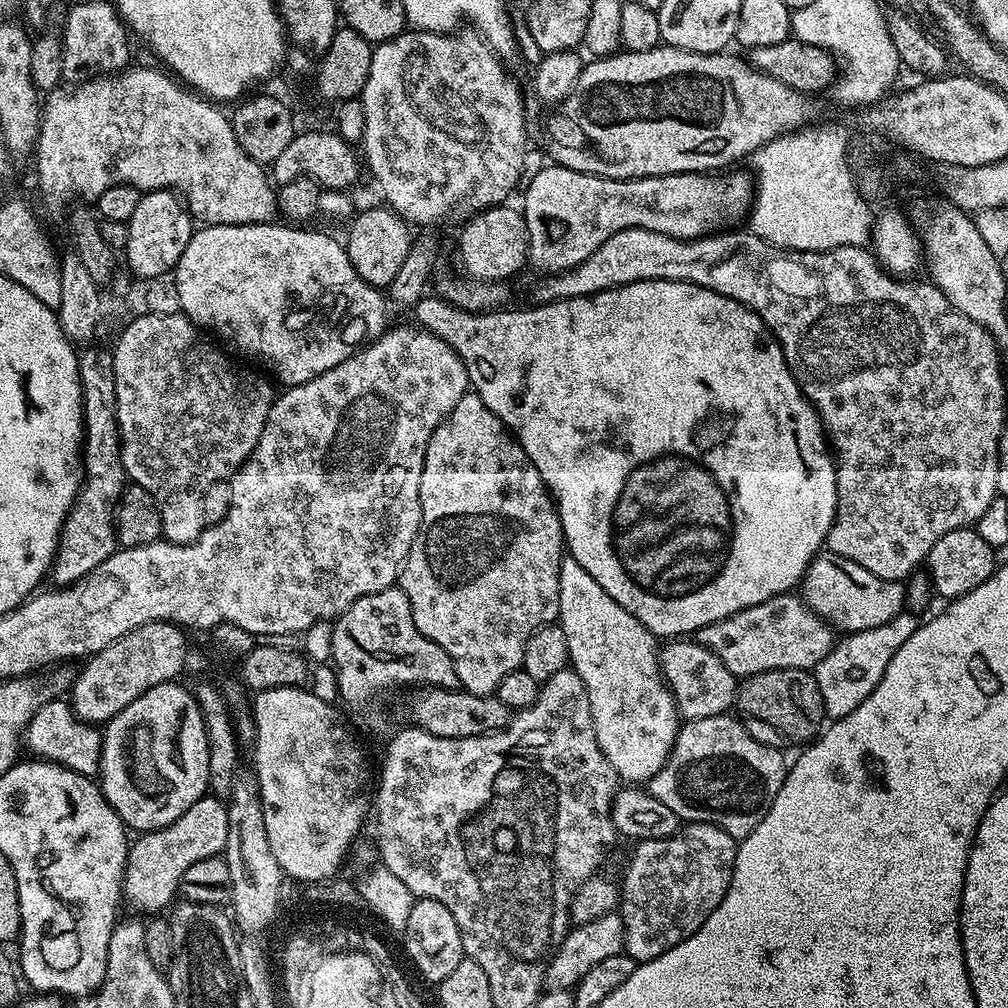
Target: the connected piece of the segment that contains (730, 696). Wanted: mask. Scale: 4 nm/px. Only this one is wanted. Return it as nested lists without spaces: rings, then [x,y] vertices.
[[[672,638],[665,644],[659,649],[660,673],[676,700],[679,715],[684,720],[725,715],[736,703],[737,676],[722,666],[718,654],[695,639]]]

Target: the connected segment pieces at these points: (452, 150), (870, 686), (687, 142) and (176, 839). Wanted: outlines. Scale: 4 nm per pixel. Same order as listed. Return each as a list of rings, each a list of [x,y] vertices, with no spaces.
[[[405,30],[400,33],[400,35],[395,36],[393,40],[386,40],[383,44],[377,44],[372,49],[372,61],[370,62],[370,74],[366,78],[366,86],[360,92],[358,97],[362,110],[366,114],[366,126],[364,127],[364,138],[362,141],[362,147],[364,147],[364,152],[362,148],[362,156],[366,161],[366,168],[372,171],[372,176],[376,179],[376,184],[380,187],[380,192],[385,196],[387,207],[391,208],[393,212],[397,212],[404,220],[411,222],[416,226],[436,226],[432,224],[440,224],[443,220],[460,220],[459,222],[467,221],[469,218],[476,215],[477,212],[483,212],[485,208],[495,208],[497,206],[503,205],[504,200],[512,191],[517,191],[517,184],[519,182],[519,176],[523,173],[523,159],[526,152],[530,147],[530,135],[528,133],[528,123],[525,115],[525,93],[520,93],[520,88],[516,85],[516,80],[511,76],[510,73],[504,69],[506,66],[505,61],[496,55],[492,49],[489,48],[488,44],[485,43],[483,39],[475,31],[468,30],[470,32],[462,32],[463,30],[457,31],[455,34],[442,34],[442,33],[432,33],[432,32],[420,32],[413,30]]]
[[[905,610],[877,628],[841,635],[830,654],[826,654],[826,658],[816,664],[814,675],[824,699],[825,713],[829,717],[848,716],[876,689],[878,682],[882,682],[882,674],[886,674],[886,666],[890,666],[890,658],[894,658],[894,654],[902,650],[906,638],[914,634],[918,620],[911,615],[915,616]]]
[[[657,46],[651,48],[650,50],[642,50],[641,52],[630,52],[627,50],[617,51],[611,56],[602,56],[596,59],[593,59],[591,62],[585,63],[582,74],[580,75],[580,83],[575,92],[568,97],[567,100],[563,101],[559,105],[558,110],[552,117],[548,120],[548,130],[546,126],[546,136],[548,132],[548,146],[546,145],[546,152],[549,157],[555,163],[566,166],[570,170],[578,170],[579,172],[589,172],[595,176],[605,176],[611,180],[633,180],[634,178],[642,178],[643,176],[669,176],[670,174],[678,174],[679,172],[707,172],[709,174],[715,173],[717,170],[727,169],[729,166],[735,165],[732,164],[735,160],[740,160],[743,158],[751,157],[753,152],[757,152],[759,148],[762,147],[766,142],[771,140],[776,140],[778,137],[785,135],[785,133],[795,132],[796,129],[805,127],[809,123],[808,120],[812,116],[812,104],[807,95],[802,92],[796,92],[790,86],[786,86],[786,82],[778,82],[778,78],[770,78],[770,74],[762,74],[757,68],[752,64],[749,64],[747,59],[741,58],[740,60],[736,56],[728,56],[727,51],[722,52],[691,52],[690,50],[682,50],[681,48],[670,48],[667,46]]]
[[[206,794],[194,802],[194,806],[190,806],[182,818],[174,818],[170,826],[153,832],[141,832],[131,841],[124,867],[123,899],[140,912],[163,913],[160,911],[164,907],[167,909],[177,899],[182,874],[186,874],[194,862],[202,862],[202,858],[221,855],[227,844],[227,803],[219,796]]]

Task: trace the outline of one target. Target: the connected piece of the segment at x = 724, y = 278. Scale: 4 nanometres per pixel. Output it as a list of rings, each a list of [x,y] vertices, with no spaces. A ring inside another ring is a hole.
[[[618,230],[618,234],[606,238],[606,242],[602,242],[602,246],[598,246],[598,250],[594,250],[594,254],[586,258],[586,262],[565,272],[541,275],[536,289],[532,292],[533,301],[536,304],[549,304],[555,300],[593,296],[605,292],[608,288],[620,288],[630,282],[669,280],[713,288],[724,296],[748,305],[752,311],[759,314],[764,325],[772,332],[773,338],[782,346],[782,354],[798,386],[804,391],[804,397],[816,408],[824,424],[826,439],[834,453],[838,502],[834,522],[828,531],[827,551],[842,558],[850,558],[850,562],[858,562],[858,566],[866,566],[866,570],[870,570],[870,574],[878,574],[878,578],[907,581],[919,569],[916,567],[919,564],[921,567],[927,561],[934,542],[938,542],[942,534],[950,534],[950,530],[973,527],[976,520],[982,518],[982,514],[986,514],[986,506],[990,506],[990,502],[997,499],[994,470],[998,462],[998,438],[1006,426],[1004,380],[1000,377],[1001,349],[996,347],[996,339],[982,326],[978,326],[978,322],[972,322],[970,318],[966,318],[966,314],[954,310],[954,306],[935,284],[911,284],[911,279],[893,276],[892,273],[884,271],[867,247],[842,246],[831,248],[828,252],[793,252],[766,243],[750,230],[736,231],[740,230],[721,230],[711,236],[699,236],[696,240],[683,240],[670,238],[670,234],[658,234],[654,230]]]

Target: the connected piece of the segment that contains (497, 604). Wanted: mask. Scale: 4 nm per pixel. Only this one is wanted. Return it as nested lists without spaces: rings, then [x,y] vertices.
[[[466,394],[450,410],[450,414],[434,430],[430,442],[426,446],[426,458],[422,466],[422,486],[420,487],[420,529],[410,546],[408,556],[404,560],[404,567],[400,570],[398,577],[398,587],[410,598],[410,610],[414,614],[414,626],[426,634],[454,662],[454,670],[460,679],[460,688],[470,694],[482,694],[491,696],[496,691],[498,682],[506,678],[515,668],[521,667],[524,663],[524,647],[529,638],[543,628],[546,624],[551,624],[559,617],[558,584],[560,561],[566,555],[566,545],[564,543],[564,531],[560,525],[560,516],[556,513],[555,503],[549,493],[548,487],[544,485],[544,480],[538,474],[534,462],[522,450],[520,441],[505,428],[504,424],[482,402],[482,398],[475,394]]]

